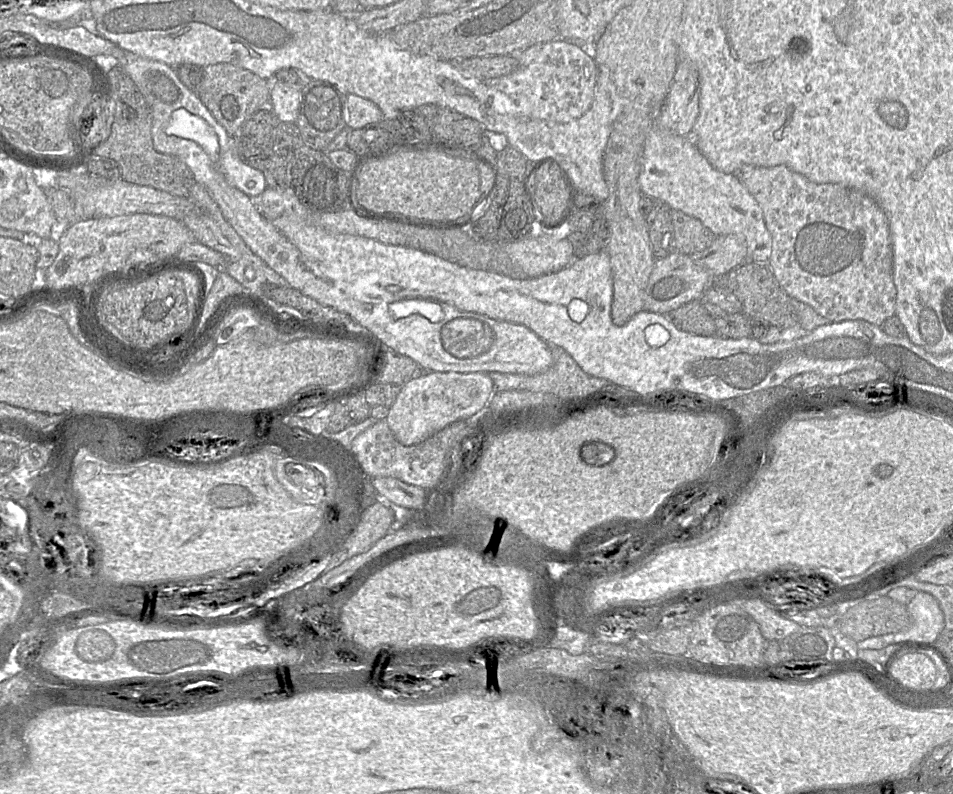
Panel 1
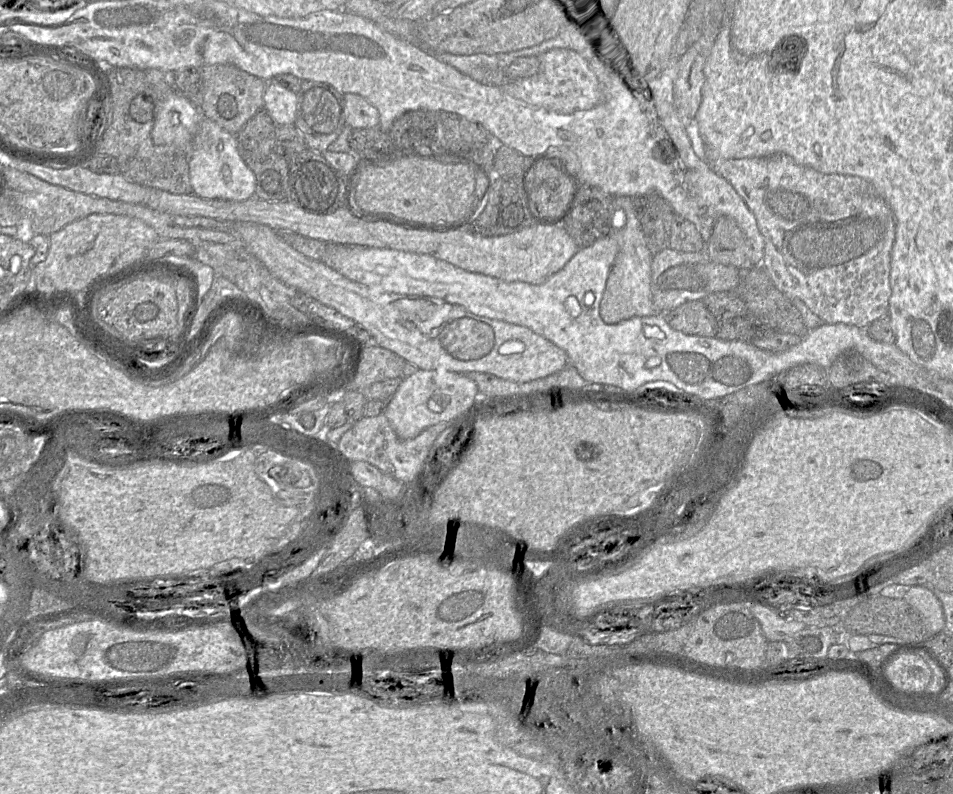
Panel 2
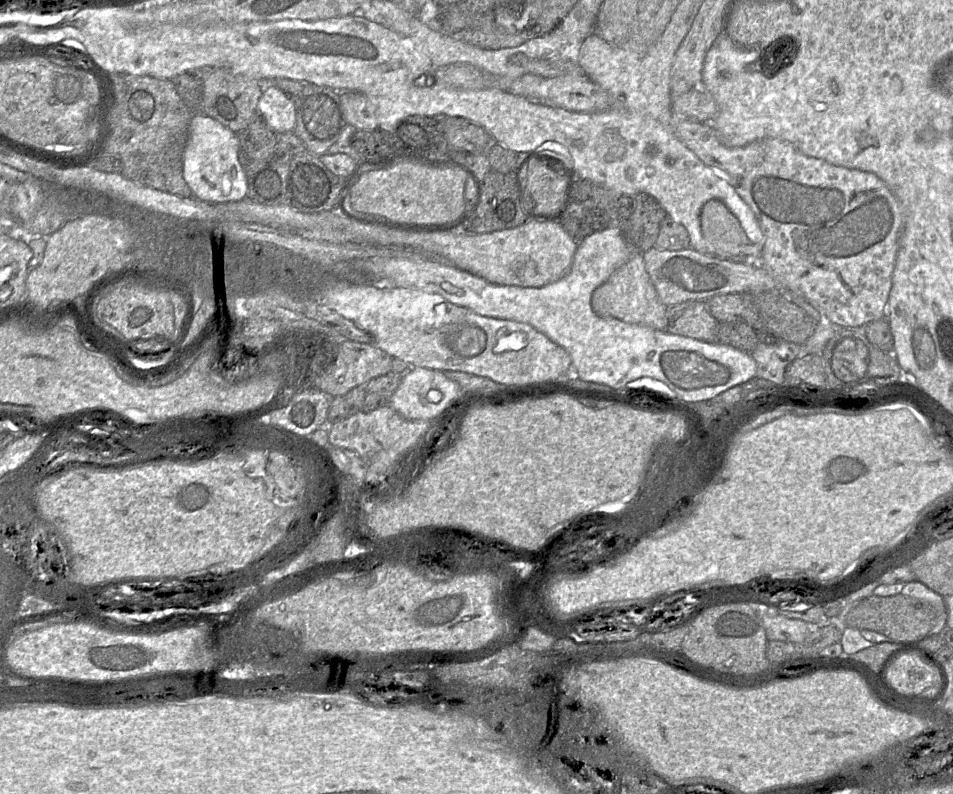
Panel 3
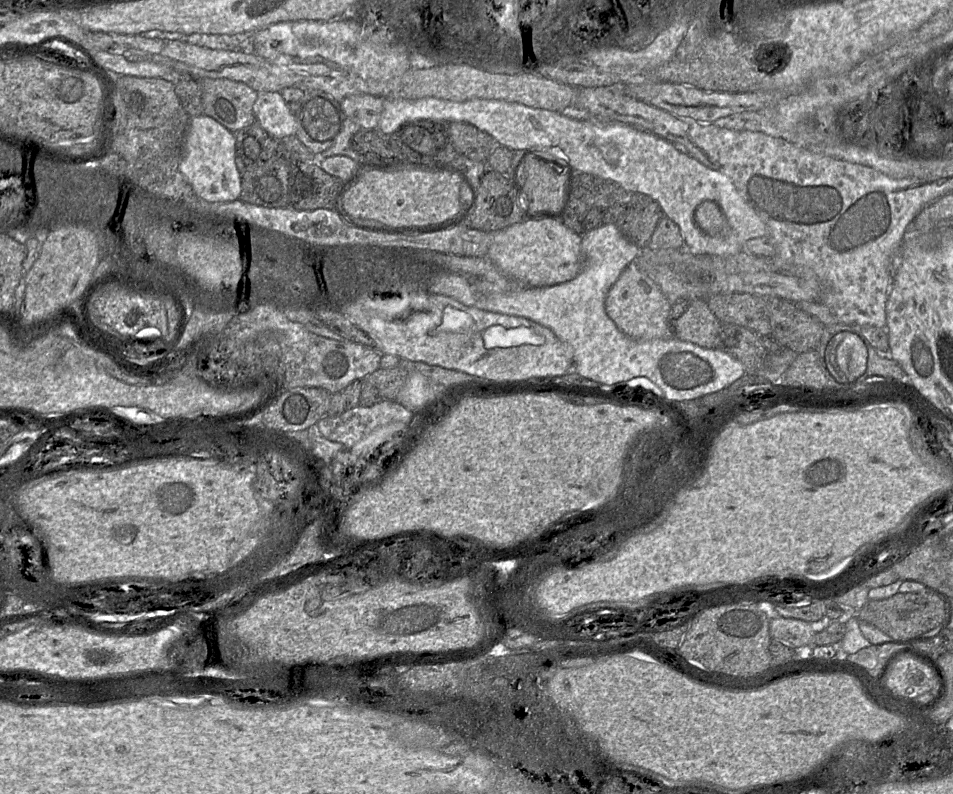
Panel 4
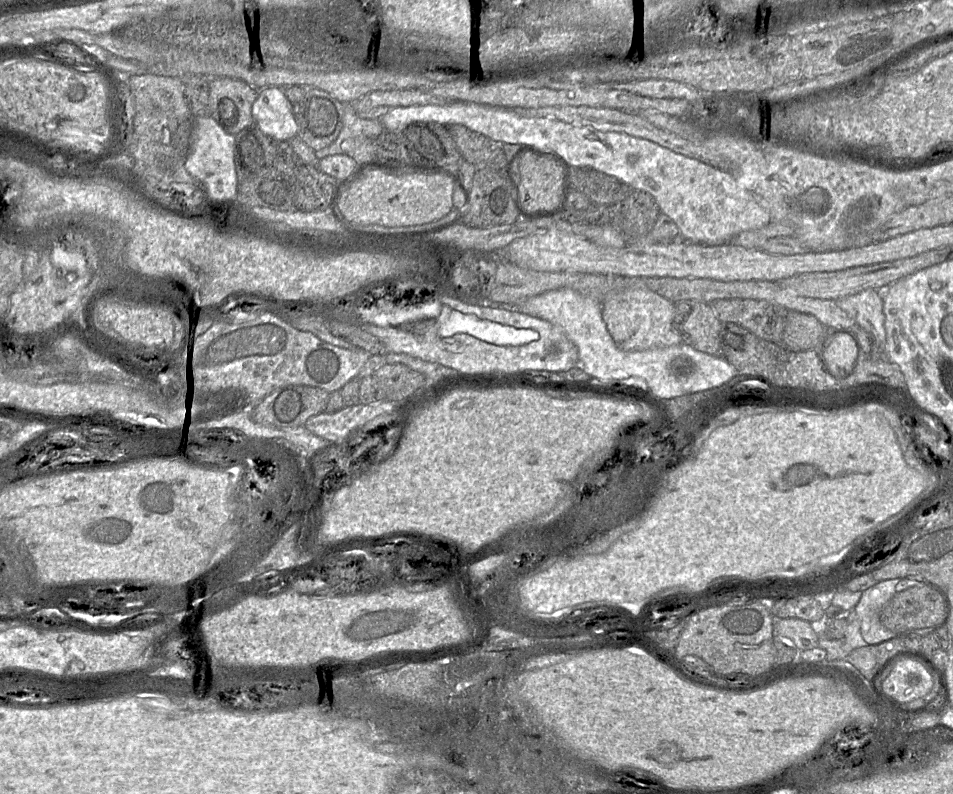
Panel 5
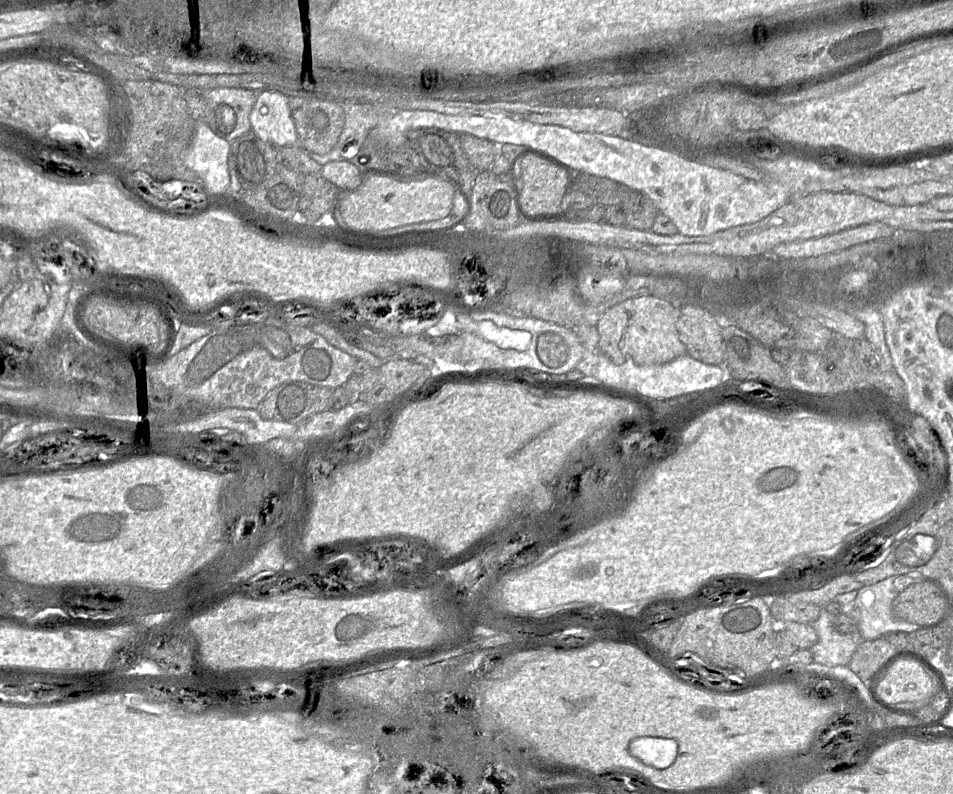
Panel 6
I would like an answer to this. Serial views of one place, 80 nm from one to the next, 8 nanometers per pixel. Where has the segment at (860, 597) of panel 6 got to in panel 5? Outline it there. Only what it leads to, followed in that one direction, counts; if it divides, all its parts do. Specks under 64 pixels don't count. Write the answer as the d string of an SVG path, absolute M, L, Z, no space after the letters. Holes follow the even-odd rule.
M900 578L879 581L862 591L862 595L853 609L859 617L860 631L867 644L873 645L896 637L897 633L887 629L880 622L880 611L896 591Z

